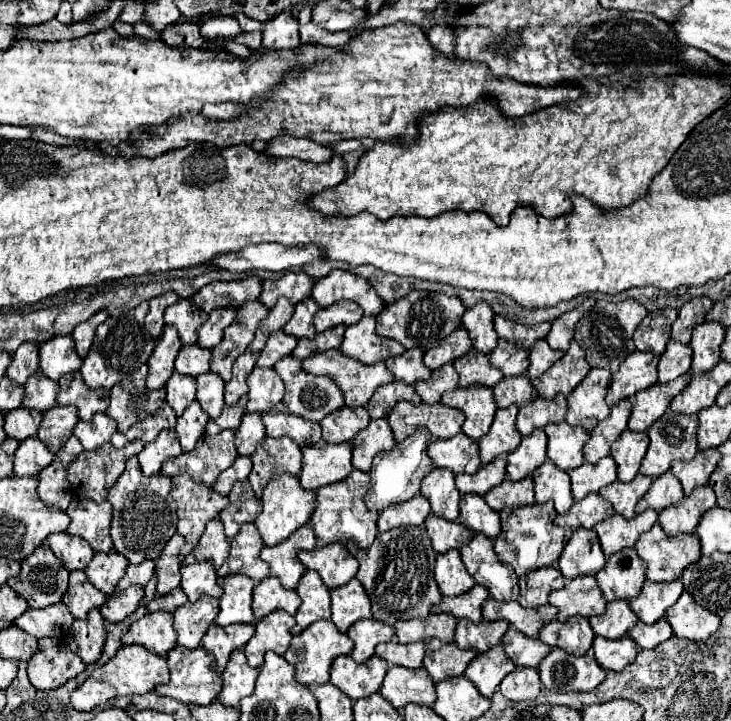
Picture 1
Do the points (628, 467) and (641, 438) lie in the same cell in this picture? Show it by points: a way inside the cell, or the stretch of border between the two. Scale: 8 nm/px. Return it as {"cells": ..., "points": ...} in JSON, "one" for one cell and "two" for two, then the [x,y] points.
{"cells":"one","points":[[630,469],[632,440]]}

